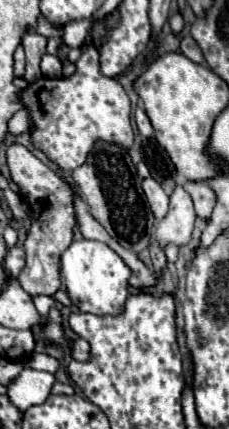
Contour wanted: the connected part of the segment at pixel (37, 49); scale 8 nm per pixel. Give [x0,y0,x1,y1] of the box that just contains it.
[22,32,47,83]

